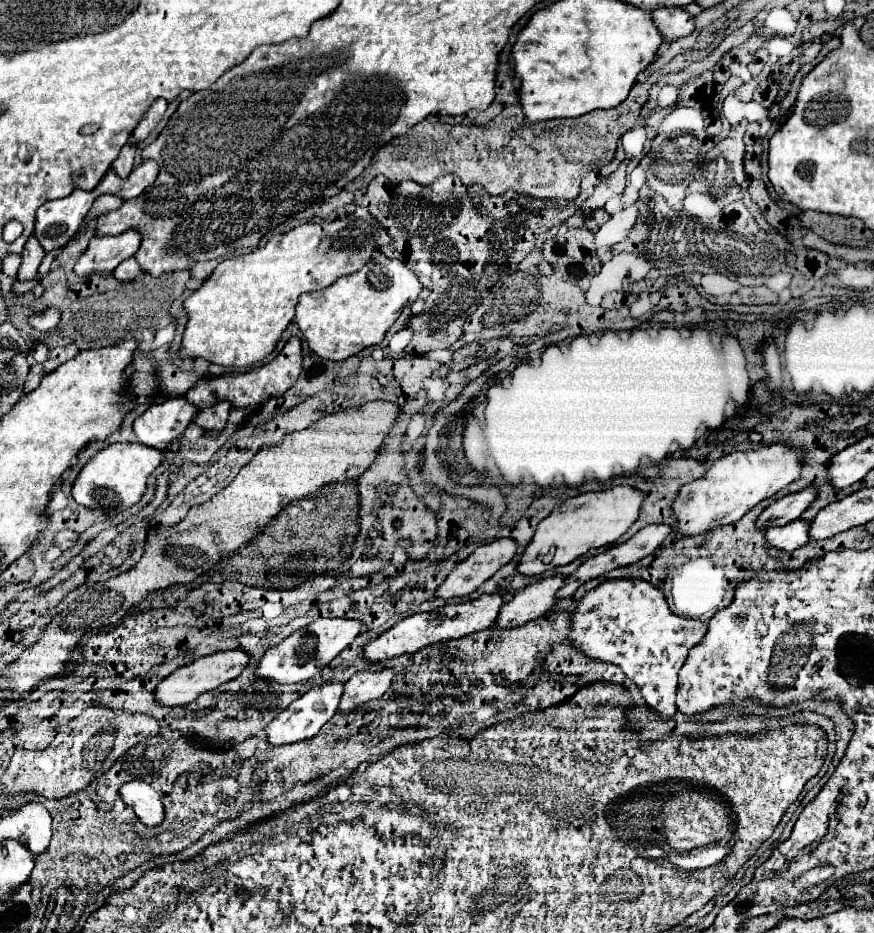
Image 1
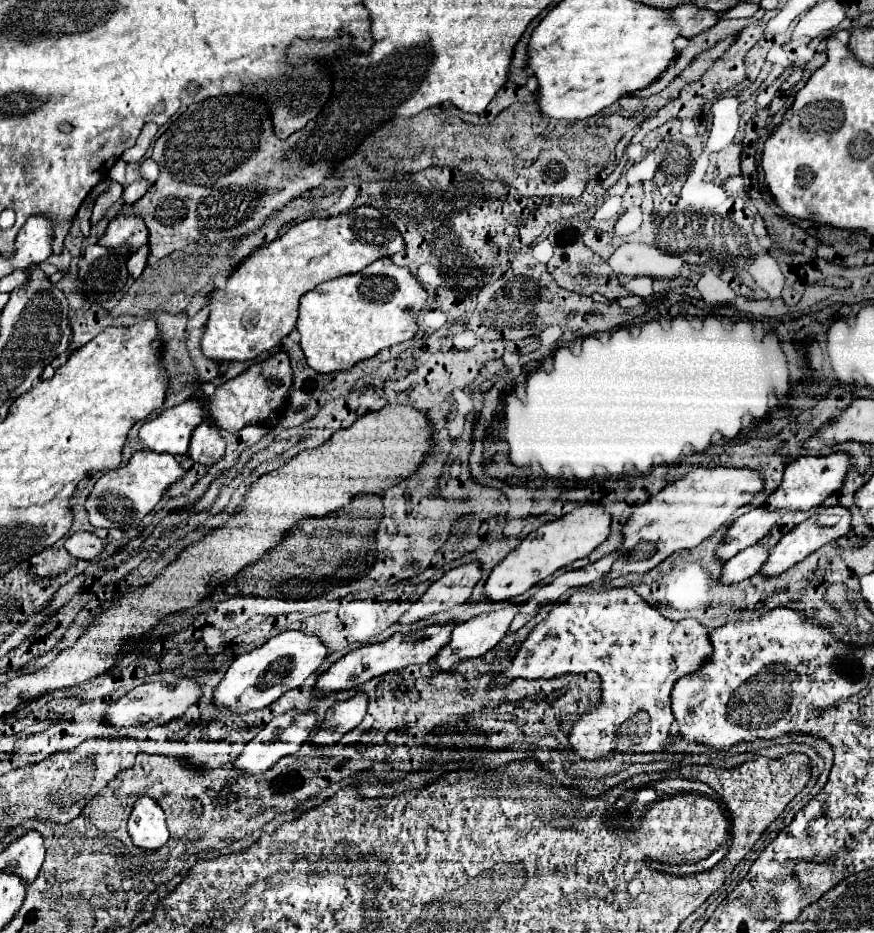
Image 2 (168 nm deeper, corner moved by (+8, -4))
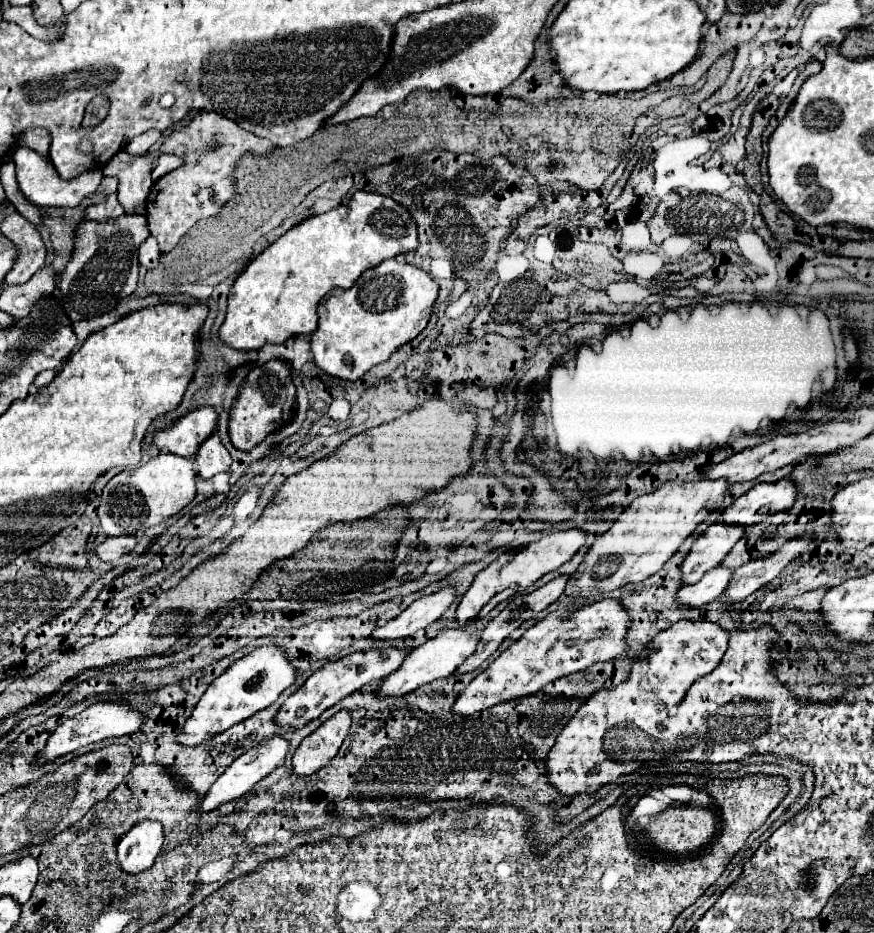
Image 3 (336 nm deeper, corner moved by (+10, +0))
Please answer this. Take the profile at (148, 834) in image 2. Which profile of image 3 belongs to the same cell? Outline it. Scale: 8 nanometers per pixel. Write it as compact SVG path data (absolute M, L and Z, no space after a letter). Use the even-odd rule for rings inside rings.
M140 822L118 842L118 866L128 874L140 874L154 864L164 842L160 822Z

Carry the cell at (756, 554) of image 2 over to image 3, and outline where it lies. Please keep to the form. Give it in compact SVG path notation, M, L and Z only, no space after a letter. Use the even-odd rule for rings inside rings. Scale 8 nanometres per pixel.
M716 566L714 570L706 572L700 582L682 586L676 594L676 604L686 608L704 608L706 604L716 600L722 594L722 590L726 590L730 578L732 572L728 568Z

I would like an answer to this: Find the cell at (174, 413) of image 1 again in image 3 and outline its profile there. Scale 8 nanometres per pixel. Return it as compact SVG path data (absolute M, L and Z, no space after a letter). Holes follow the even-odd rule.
M202 406L194 412L182 416L172 428L158 430L154 434L154 444L162 452L172 452L176 456L194 458L198 446L214 434L218 424L218 412L210 406Z

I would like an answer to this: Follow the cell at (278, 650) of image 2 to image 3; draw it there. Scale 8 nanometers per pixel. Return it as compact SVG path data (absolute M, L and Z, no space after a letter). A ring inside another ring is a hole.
M262 646L256 648L250 656L236 660L222 676L218 676L204 696L200 698L198 706L194 708L192 716L186 720L182 732L176 736L176 742L182 746L200 746L204 740L222 734L230 726L250 718L258 710L264 710L296 680L296 670L286 660L284 652L276 646Z

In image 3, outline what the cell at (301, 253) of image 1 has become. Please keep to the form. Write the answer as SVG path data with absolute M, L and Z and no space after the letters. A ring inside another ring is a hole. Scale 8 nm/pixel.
M360 190L344 206L310 216L272 242L264 252L250 260L236 280L236 294L228 298L228 314L220 328L220 340L236 350L260 350L264 344L282 344L298 334L312 334L318 328L318 302L334 288L348 290L360 274L398 254L418 248L418 226L408 210L392 198Z

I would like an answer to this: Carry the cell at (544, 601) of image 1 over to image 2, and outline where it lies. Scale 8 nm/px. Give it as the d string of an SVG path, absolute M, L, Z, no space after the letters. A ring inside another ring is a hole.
M506 602L504 608L500 610L494 610L494 612L488 612L488 614L480 614L476 618L470 618L462 624L458 624L452 632L452 640L448 646L444 646L436 658L430 660L430 666L432 668L438 668L438 670L450 670L456 662L460 660L466 660L466 658L476 658L476 656L484 656L490 648L494 648L508 632L510 632L510 624L512 624L512 618L520 612L520 606L522 604L514 604L514 602Z

